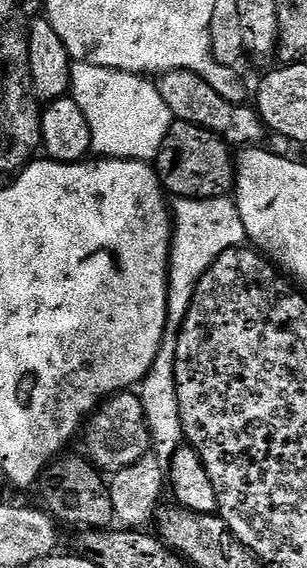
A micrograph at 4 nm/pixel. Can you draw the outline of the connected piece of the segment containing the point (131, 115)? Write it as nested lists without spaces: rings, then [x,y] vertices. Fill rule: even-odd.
[[[74,62],[70,68],[68,94],[87,121],[91,132],[91,151],[104,158],[127,158],[145,163],[157,159],[158,149],[176,120],[168,104],[160,100],[157,85],[141,74]]]

